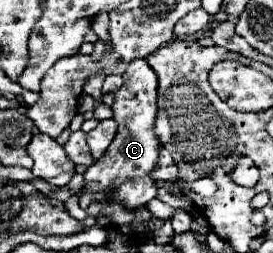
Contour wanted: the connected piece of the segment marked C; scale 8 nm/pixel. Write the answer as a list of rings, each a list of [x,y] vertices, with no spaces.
[[[132,61],[126,69],[124,85],[118,89],[114,95],[114,121],[118,123],[118,133],[106,153],[94,161],[94,165],[88,167],[84,173],[84,191],[108,191],[120,187],[124,181],[132,181],[144,175],[150,175],[150,171],[156,169],[158,165],[158,153],[160,153],[160,141],[154,133],[154,121],[158,113],[158,77],[154,69],[144,61]]]

